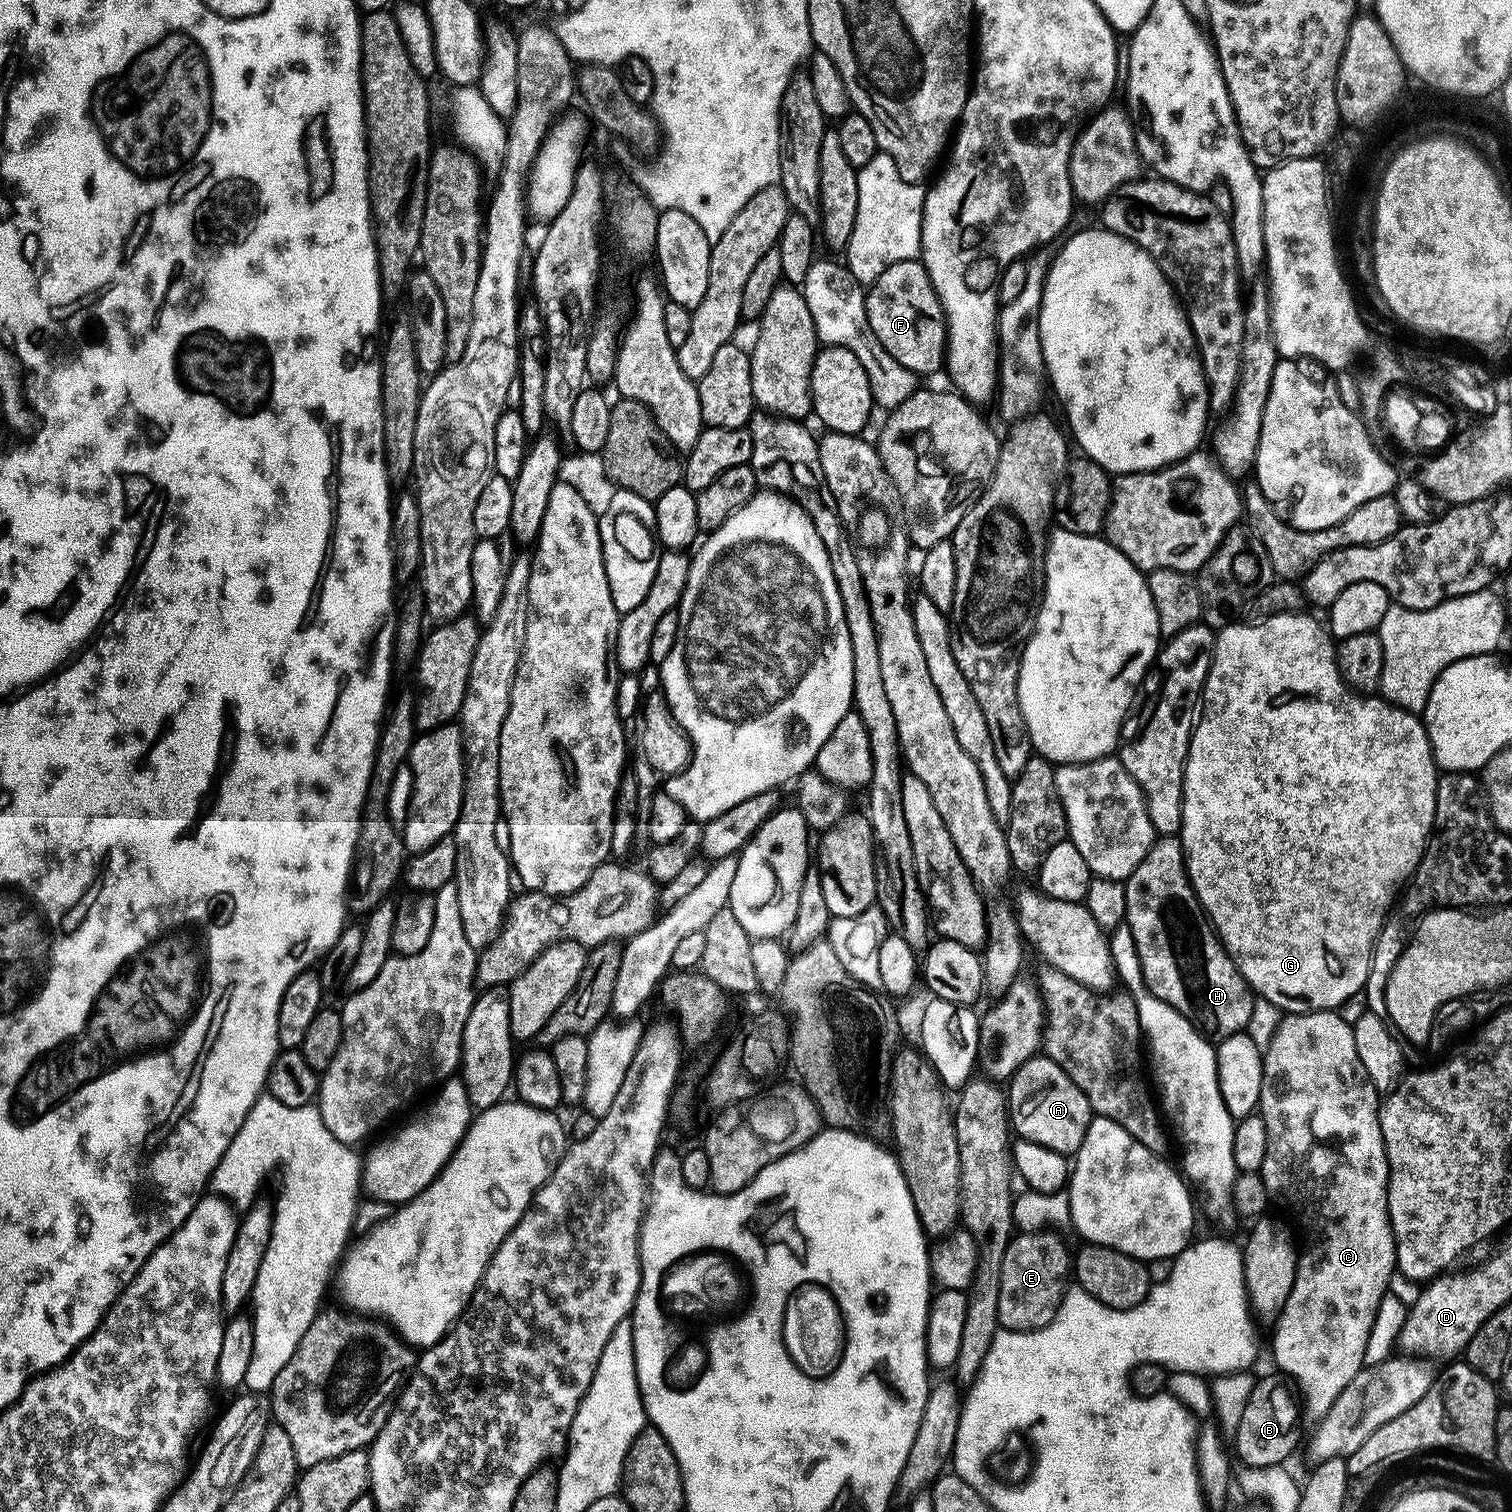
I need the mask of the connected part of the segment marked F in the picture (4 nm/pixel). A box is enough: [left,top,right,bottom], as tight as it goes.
[864,259,946,374]

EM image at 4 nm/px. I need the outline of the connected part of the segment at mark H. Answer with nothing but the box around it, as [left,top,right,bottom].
[1124,836,1254,1042]

